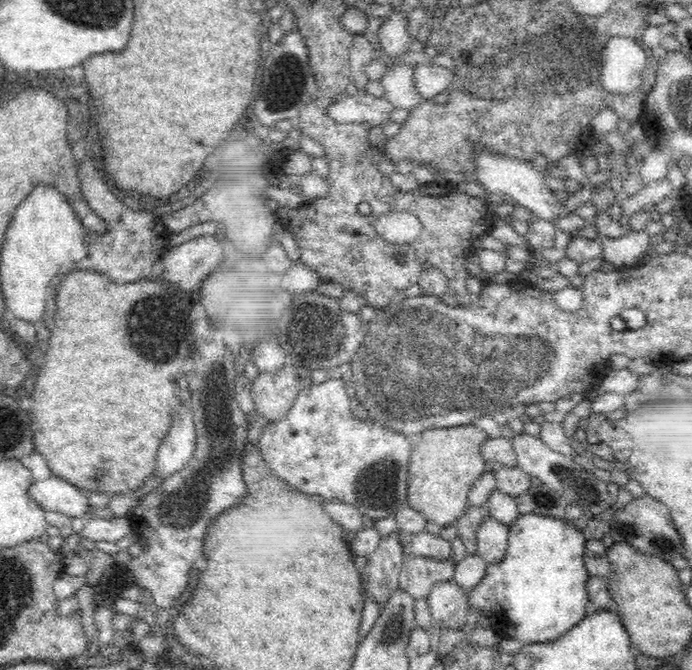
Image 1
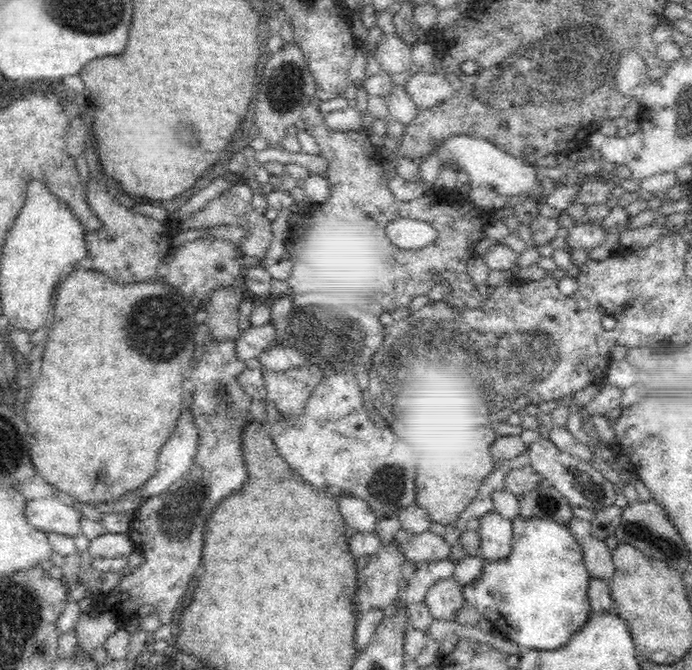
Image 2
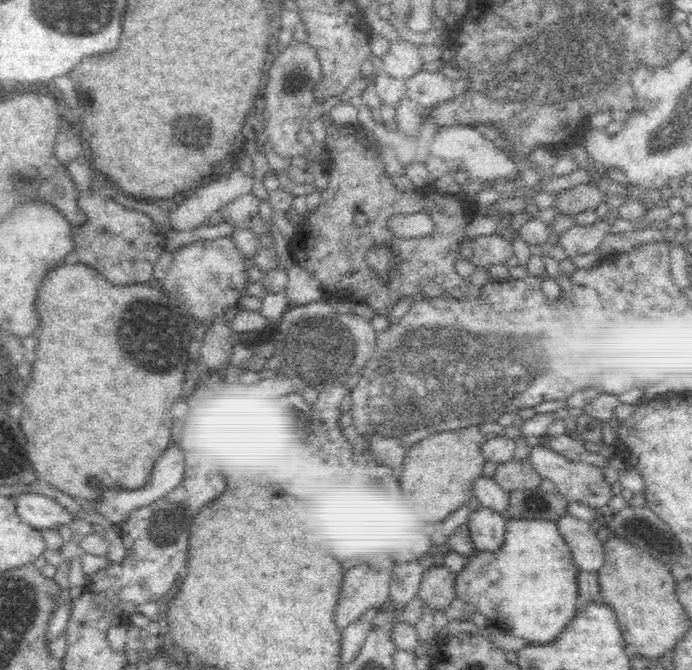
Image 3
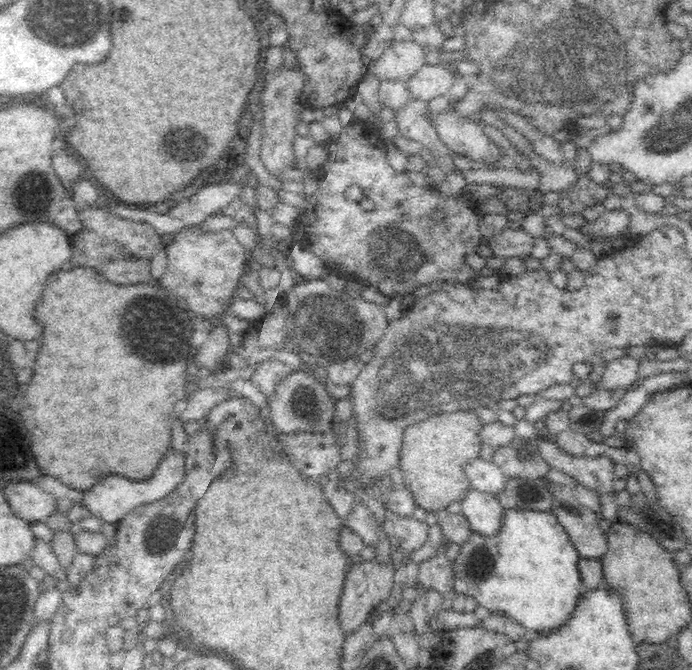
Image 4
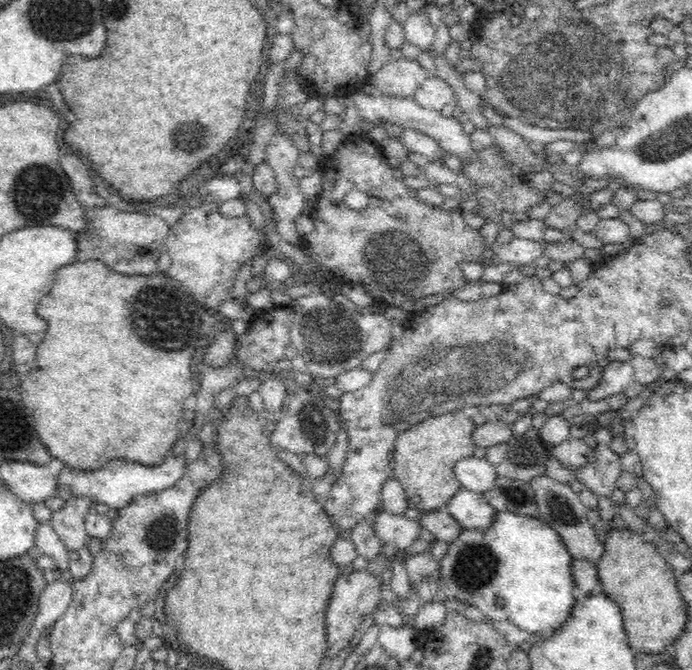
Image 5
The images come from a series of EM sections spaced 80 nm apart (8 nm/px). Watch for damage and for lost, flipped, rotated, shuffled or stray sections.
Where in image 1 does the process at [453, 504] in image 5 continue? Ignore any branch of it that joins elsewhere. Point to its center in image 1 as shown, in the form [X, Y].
[492, 541]

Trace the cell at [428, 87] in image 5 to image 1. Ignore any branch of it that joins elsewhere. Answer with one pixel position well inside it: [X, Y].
[431, 80]

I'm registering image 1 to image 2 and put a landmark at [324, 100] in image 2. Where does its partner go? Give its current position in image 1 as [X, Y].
[323, 95]

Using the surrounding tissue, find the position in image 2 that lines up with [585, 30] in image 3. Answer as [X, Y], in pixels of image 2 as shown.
[584, 39]

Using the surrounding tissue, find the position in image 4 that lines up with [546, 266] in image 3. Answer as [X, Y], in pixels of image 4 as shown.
[561, 256]

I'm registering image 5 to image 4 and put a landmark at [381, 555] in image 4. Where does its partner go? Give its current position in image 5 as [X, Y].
[376, 559]

